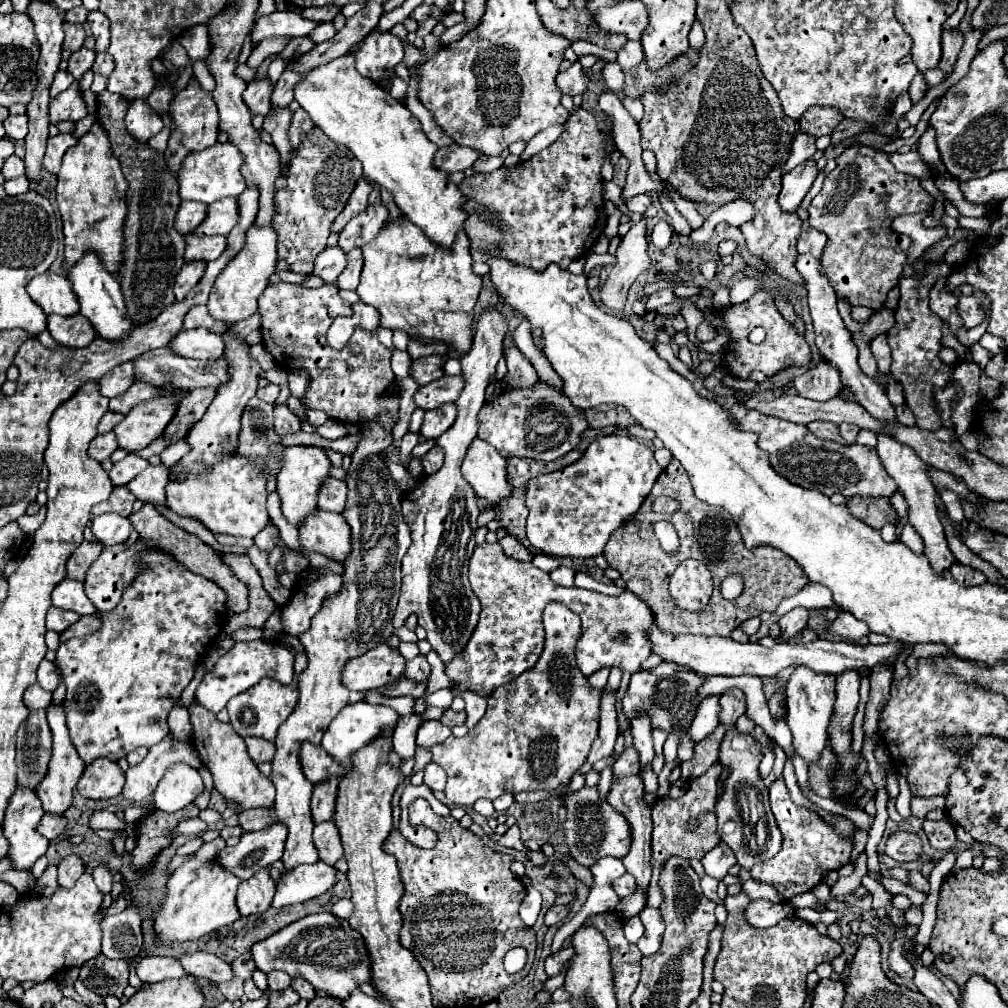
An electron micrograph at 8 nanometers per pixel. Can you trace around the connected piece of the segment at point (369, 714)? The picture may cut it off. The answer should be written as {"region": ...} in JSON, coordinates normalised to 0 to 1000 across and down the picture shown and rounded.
{"region":[[[361,695],[357,697],[351,697],[351,699],[345,699],[325,721],[325,725],[321,727],[319,731],[319,741],[339,759],[343,761],[345,765],[349,763],[347,759],[347,751],[351,745],[355,745],[357,741],[361,741],[363,737],[367,737],[369,733],[373,733],[377,729],[377,725],[381,721],[393,721],[393,715],[395,715],[395,707],[387,701],[381,701],[381,699],[365,699]]]}

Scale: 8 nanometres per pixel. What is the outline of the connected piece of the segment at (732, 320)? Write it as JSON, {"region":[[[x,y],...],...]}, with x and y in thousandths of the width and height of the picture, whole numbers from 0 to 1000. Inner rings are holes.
{"region":[[[754,289],[748,295],[744,295],[740,301],[726,303],[724,308],[718,312],[717,322],[710,324],[710,328],[713,329],[720,325],[724,330],[724,344],[718,348],[714,364],[726,374],[742,376],[746,368],[756,368],[762,374],[766,374],[780,364],[800,364],[806,358],[806,350],[804,350],[800,336],[790,332],[788,326],[778,318],[778,314],[774,314],[764,291]],[[748,324],[756,324],[760,328],[760,336],[754,342],[748,342],[742,338],[742,330]]]}

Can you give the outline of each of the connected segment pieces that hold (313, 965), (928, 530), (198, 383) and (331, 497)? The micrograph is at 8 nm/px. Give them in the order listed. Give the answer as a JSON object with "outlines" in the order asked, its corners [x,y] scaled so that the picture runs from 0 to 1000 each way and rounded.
{"outlines":[[[[313,906],[288,916],[276,926],[252,936],[250,947],[260,965],[282,963],[288,969],[300,969],[310,975],[313,983],[323,983],[333,991],[343,991],[357,975],[369,971],[367,949],[357,926],[349,922],[345,914],[329,910],[329,906]]],[[[871,430],[871,453],[873,453],[873,459],[877,461],[879,469],[889,477],[893,489],[897,491],[899,499],[901,499],[901,513],[899,513],[899,519],[903,519],[909,529],[915,533],[917,537],[917,551],[925,557],[925,563],[929,566],[940,566],[948,555],[946,551],[942,549],[940,545],[940,539],[938,539],[938,533],[937,533],[937,523],[933,519],[933,513],[931,513],[931,507],[929,507],[929,485],[921,473],[921,461],[909,453],[909,449],[905,449],[905,445],[901,445],[899,441],[893,441],[891,438],[885,438],[885,434],[877,434],[875,430]]],[[[161,344],[161,346],[141,350],[139,354],[133,356],[133,378],[145,378],[153,384],[161,384],[165,380],[171,380],[173,384],[183,384],[183,386],[194,386],[194,384],[212,384],[212,386],[216,386],[218,382],[222,382],[226,378],[226,366],[224,364],[226,364],[224,356],[214,358],[214,362],[210,362],[206,358],[183,356],[175,350],[171,350],[167,344]]],[[[323,473],[317,481],[317,489],[315,489],[315,501],[321,507],[331,507],[331,509],[339,509],[341,505],[341,497],[343,497],[343,479],[331,473]]]]}

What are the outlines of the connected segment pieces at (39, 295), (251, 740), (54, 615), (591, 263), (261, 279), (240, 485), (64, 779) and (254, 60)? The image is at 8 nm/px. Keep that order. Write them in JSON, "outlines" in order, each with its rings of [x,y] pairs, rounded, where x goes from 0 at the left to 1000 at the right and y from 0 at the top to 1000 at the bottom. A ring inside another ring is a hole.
{"outlines":[[[[50,269],[34,275],[28,281],[28,293],[42,305],[46,313],[75,313],[79,301],[71,289],[71,279],[63,273],[54,273]]],[[[244,731],[244,741],[246,741],[246,749],[250,751],[250,755],[254,759],[262,757],[262,755],[270,755],[274,741],[272,737],[264,735],[264,733],[254,733],[254,731]]],[[[52,602],[48,606],[48,610],[46,610],[46,624],[61,629],[72,620],[70,618],[75,618],[79,612],[79,610],[71,606]]],[[[585,249],[581,253],[581,261],[579,263],[579,272],[583,273],[583,271],[593,263],[609,263],[611,261],[611,256],[609,253],[601,251],[601,252],[591,252],[588,249]]],[[[250,221],[244,229],[244,241],[238,247],[238,251],[224,263],[224,267],[216,273],[208,297],[206,297],[206,307],[210,309],[210,314],[222,318],[222,320],[236,320],[244,314],[248,314],[256,307],[256,295],[264,287],[268,273],[274,267],[274,229],[270,223],[258,225]]],[[[236,449],[210,463],[192,461],[183,477],[167,477],[165,503],[179,513],[198,517],[212,531],[252,535],[266,521],[262,465],[254,455]]],[[[62,699],[48,701],[48,717],[50,723],[54,727],[54,741],[52,741],[52,755],[50,755],[50,763],[48,763],[48,771],[44,771],[44,775],[40,777],[38,783],[38,791],[42,795],[42,803],[46,807],[52,809],[62,809],[69,799],[71,799],[71,785],[77,777],[77,773],[83,767],[83,755],[79,755],[79,749],[75,747],[75,743],[71,743],[71,735],[67,729],[67,721],[65,721],[65,711],[63,711],[63,703]]],[[[277,37],[262,39],[250,50],[248,57],[246,57],[246,66],[258,66],[264,59],[276,55],[288,39],[288,37],[284,37],[283,40],[277,40]],[[280,42],[283,43],[283,45],[281,45]]]]}

